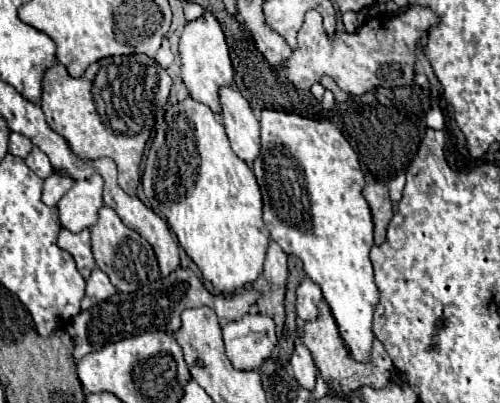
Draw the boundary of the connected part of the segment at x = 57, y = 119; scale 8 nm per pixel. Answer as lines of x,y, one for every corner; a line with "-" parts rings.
147,55
99,59
79,79
73,79
61,63
55,63
45,71
39,105
47,125
67,141
77,159
113,159
119,171
119,187
135,197
143,149
155,125
153,107
157,101
167,101
171,85
173,81
167,71

